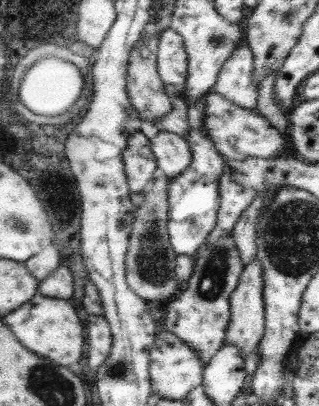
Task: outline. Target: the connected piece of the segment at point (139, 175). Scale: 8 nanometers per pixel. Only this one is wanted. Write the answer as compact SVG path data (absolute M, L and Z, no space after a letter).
M140 129L127 137L127 147L122 151L122 158L125 162L129 193L143 192L159 174L149 138Z

